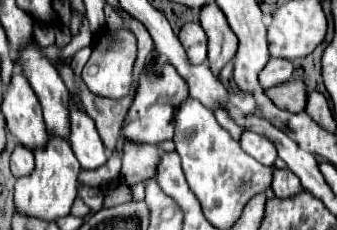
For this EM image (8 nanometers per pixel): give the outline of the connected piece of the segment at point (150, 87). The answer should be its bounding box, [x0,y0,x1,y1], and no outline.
[123,62,189,144]

